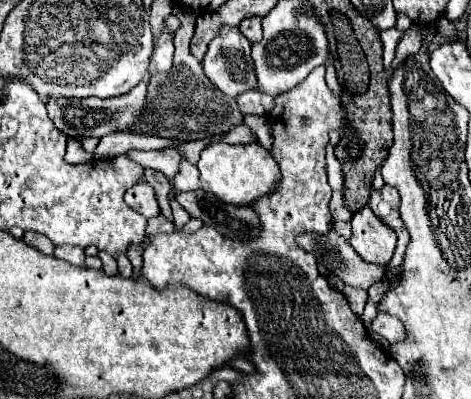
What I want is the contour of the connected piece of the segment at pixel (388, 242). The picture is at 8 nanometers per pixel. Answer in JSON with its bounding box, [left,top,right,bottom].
[350,205,396,267]

